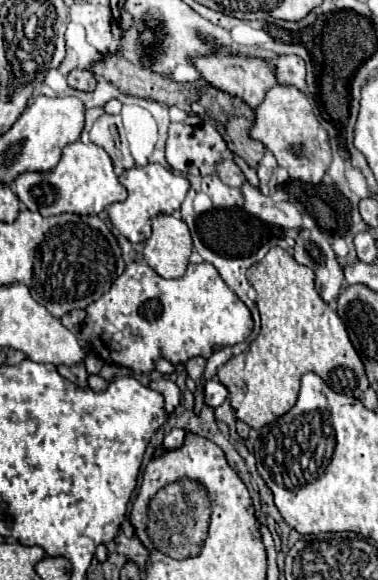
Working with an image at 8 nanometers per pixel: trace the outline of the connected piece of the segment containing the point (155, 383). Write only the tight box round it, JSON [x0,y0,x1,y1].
[149,378,181,412]

